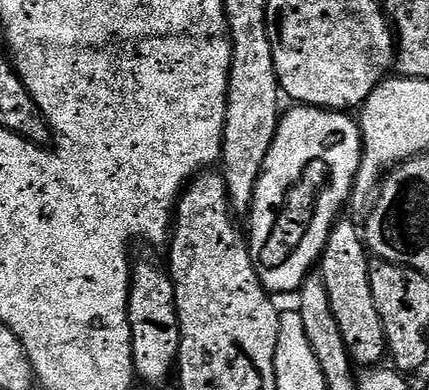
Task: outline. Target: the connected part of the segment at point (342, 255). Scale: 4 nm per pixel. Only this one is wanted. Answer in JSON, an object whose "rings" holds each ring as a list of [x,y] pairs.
{"rings":[[[346,217],[340,218],[331,228],[321,260],[321,274],[329,293],[329,305],[337,325],[341,327],[341,337],[345,337],[345,345],[352,360],[356,364],[379,365],[387,355],[387,338],[377,305],[373,301],[373,289],[369,285],[370,272],[369,252],[360,228],[358,231]]]}

